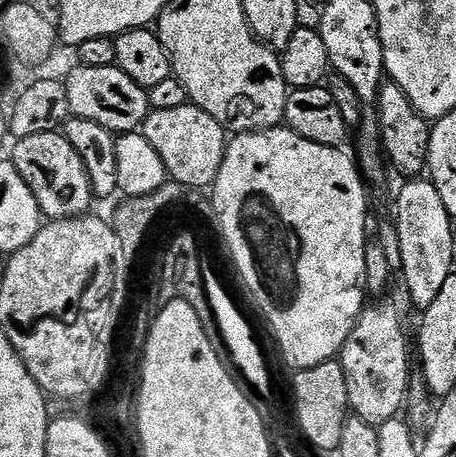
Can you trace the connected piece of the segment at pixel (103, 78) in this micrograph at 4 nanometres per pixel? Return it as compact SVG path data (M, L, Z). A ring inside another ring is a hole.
M76 66L64 80L67 97L70 98L72 116L90 118L98 126L106 126L114 134L135 132L143 125L150 111L148 107L148 89L138 86L130 74L110 66Z

